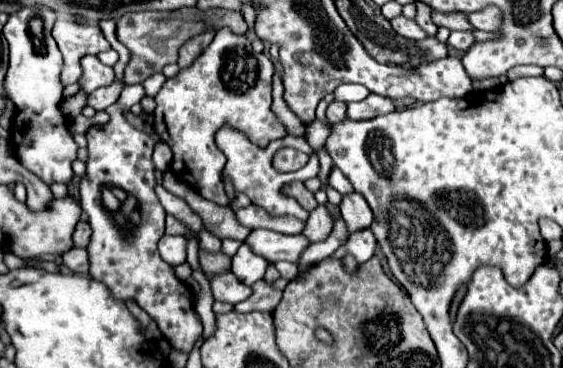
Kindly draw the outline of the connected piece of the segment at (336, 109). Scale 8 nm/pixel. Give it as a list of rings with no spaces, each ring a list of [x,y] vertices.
[[[333,101],[329,107],[327,107],[327,111],[325,111],[325,115],[327,115],[327,121],[329,123],[339,123],[341,119],[345,119],[345,103],[341,103],[341,101]]]

